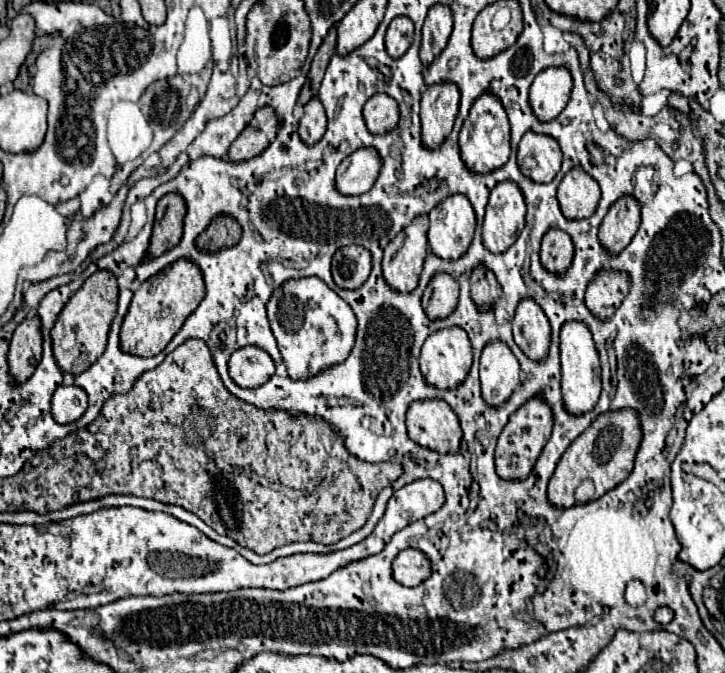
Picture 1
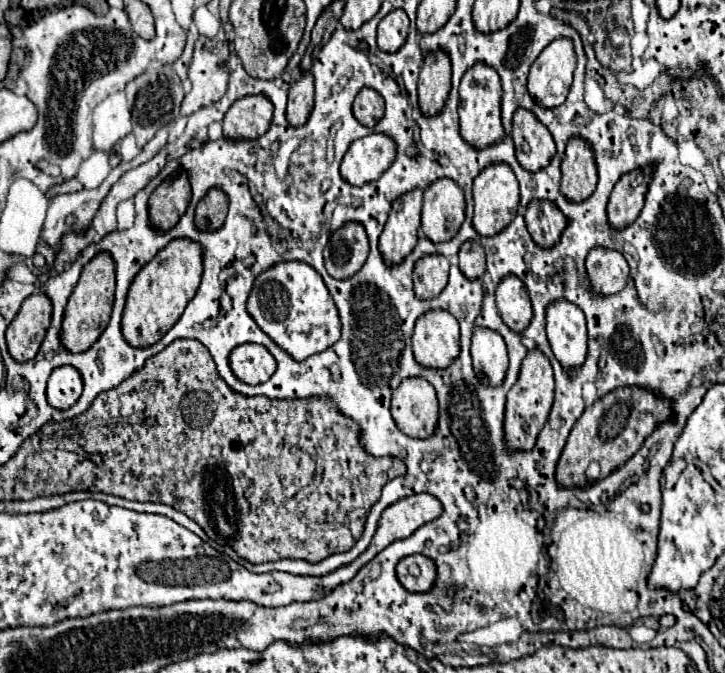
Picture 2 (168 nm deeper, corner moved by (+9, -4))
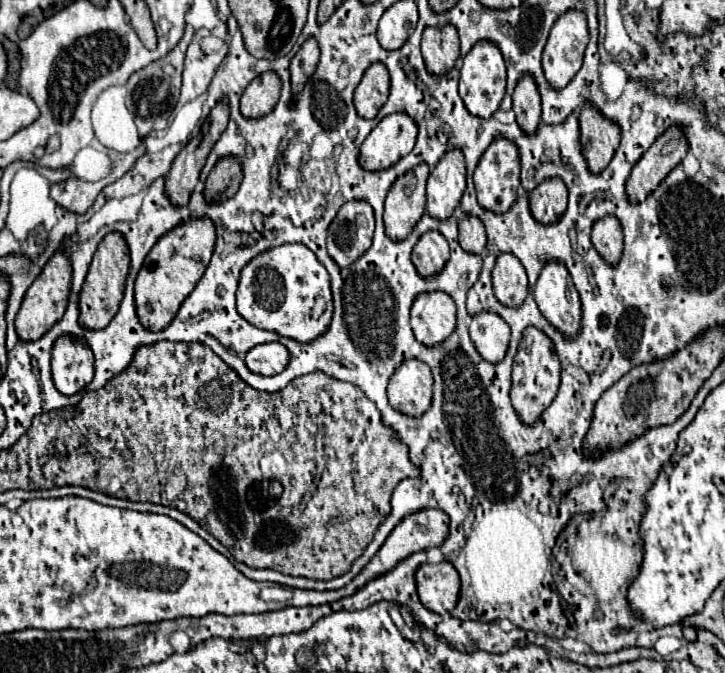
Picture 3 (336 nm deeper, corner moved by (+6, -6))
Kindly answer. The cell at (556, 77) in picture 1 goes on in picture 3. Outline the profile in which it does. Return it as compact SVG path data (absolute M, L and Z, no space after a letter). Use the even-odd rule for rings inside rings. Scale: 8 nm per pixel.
M571 8L555 20L543 50L545 78L553 88L563 88L579 72L587 42L589 30L583 10Z

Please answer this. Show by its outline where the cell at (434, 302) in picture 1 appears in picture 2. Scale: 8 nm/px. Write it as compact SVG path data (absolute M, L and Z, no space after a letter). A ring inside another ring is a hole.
M426 256L416 262L414 268L414 292L416 298L428 300L440 296L448 284L448 260L444 256Z

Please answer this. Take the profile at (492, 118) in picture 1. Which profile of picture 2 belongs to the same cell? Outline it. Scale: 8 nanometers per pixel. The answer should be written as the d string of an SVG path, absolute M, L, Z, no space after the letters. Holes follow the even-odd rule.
M476 64L472 66L462 82L460 82L460 134L472 148L488 148L488 144L496 144L504 138L504 128L502 128L502 118L500 118L500 78L494 68L486 64Z

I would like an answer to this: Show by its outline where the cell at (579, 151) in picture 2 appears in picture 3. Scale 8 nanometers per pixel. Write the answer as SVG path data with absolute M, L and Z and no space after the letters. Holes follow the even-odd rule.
M591 102L583 106L579 122L581 122L583 154L587 158L589 170L597 174L611 162L621 142L619 124L611 118L605 118Z

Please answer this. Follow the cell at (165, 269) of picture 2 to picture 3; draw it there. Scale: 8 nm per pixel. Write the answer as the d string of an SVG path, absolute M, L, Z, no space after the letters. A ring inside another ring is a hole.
M189 218L157 240L135 280L137 314L145 328L159 332L175 318L183 300L203 276L215 248L215 238L217 234L211 218Z

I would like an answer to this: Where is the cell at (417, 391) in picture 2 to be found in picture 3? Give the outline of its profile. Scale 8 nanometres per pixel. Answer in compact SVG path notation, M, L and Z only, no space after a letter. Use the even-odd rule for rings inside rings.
M403 360L389 378L387 396L389 404L409 416L421 416L427 412L433 394L431 368L417 360Z

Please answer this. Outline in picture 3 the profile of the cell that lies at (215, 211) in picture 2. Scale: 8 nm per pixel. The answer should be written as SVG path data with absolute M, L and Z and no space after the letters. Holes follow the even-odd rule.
M235 156L219 158L219 162L213 166L211 174L205 180L205 198L211 200L225 200L231 198L241 184L243 170L241 162Z

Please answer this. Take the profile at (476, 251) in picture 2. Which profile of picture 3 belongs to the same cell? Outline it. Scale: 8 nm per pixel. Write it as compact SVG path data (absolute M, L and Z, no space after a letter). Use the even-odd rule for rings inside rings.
M463 214L463 218L459 220L459 244L463 250L473 254L481 254L485 250L487 244L485 226L479 218L471 214Z

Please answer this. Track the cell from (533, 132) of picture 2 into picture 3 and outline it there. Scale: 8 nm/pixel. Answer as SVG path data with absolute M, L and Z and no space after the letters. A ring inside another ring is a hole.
M525 74L519 78L515 92L513 92L513 112L517 116L519 126L527 132L533 134L541 122L541 98L537 92L535 80Z

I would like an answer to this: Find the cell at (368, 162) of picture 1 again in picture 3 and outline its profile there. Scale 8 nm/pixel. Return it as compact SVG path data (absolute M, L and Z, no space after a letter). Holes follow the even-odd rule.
M395 112L385 116L361 146L361 164L367 170L393 166L415 146L417 126L409 114Z

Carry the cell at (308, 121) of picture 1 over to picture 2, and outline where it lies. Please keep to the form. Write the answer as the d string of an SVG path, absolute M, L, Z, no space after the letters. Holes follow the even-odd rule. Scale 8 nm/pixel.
M312 74L300 76L288 94L288 122L292 126L304 126L314 104L314 80Z

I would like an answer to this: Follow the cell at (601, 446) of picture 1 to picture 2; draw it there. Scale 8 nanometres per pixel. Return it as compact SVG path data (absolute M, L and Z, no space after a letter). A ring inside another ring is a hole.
M618 388L604 398L596 400L574 424L562 456L556 466L556 482L562 488L578 488L584 482L584 472L592 460L602 468L602 476L610 476L616 468L624 466L654 432L658 422L670 416L670 402L656 398L652 392L642 388Z

